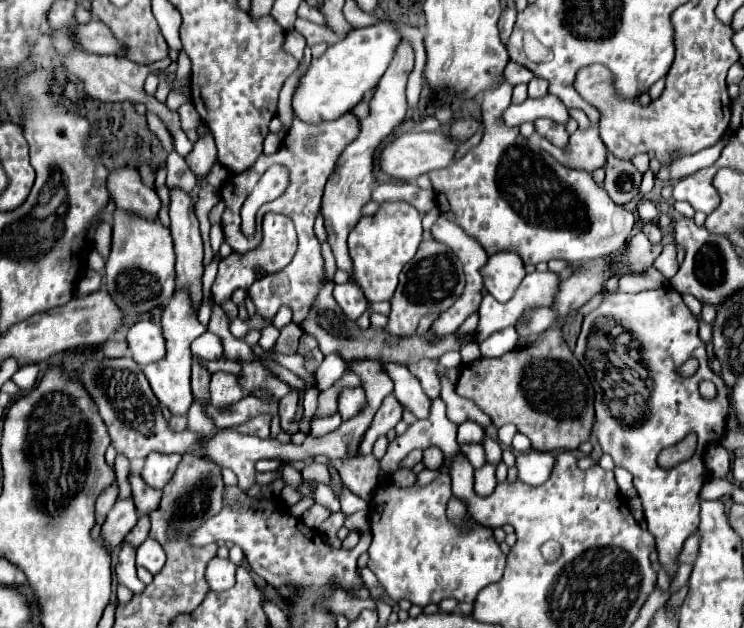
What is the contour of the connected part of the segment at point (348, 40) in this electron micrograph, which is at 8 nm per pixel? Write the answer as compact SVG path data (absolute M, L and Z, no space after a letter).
M378 22L366 28L356 28L346 38L340 38L320 58L312 60L308 74L302 78L302 84L292 98L294 114L304 118L304 122L316 124L350 112L380 82L400 42L402 36L394 22Z

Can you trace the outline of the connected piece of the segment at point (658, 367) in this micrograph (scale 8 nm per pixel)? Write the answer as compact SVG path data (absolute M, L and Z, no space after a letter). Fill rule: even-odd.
M662 286L656 290L638 292L638 294L604 292L602 304L594 312L590 312L582 322L582 332L578 336L574 354L588 370L588 376L592 378L592 386L596 392L594 434L598 438L598 444L602 446L602 452L614 458L616 466L626 468L634 476L634 486L644 506L644 518L648 522L648 530L656 536L660 564L670 572L670 576L674 576L674 570L678 568L676 558L682 550L682 544L698 528L698 522L700 522L698 518L700 488L706 480L706 468L702 460L704 450L706 446L710 446L712 442L718 442L724 436L726 416L728 416L728 390L722 378L714 374L708 366L706 344L698 336L698 322L694 314L688 310L688 306L684 304L682 294L672 290L672 286ZM688 358L698 358L700 368L694 376L684 378L678 374L678 368ZM700 380L712 380L716 388L722 390L722 394L718 392L712 400L702 398L698 392ZM690 432L698 436L698 446L694 456L686 462L680 462L674 468L660 468L656 462L660 450L678 444Z

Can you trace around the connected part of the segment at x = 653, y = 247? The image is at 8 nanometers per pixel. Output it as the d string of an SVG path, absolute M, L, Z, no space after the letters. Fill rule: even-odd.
M638 232L630 238L628 242L628 270L630 274L644 274L648 266L652 266L652 262L660 256L662 246L666 244L674 244L674 234L664 232L664 240L662 244L652 244L644 232Z

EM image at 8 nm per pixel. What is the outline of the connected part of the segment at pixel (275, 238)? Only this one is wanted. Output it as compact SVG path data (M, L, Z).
M268 212L264 214L262 221L263 239L260 245L248 254L238 254L232 252L228 258L220 260L220 268L218 268L218 276L212 284L212 298L216 304L222 304L226 300L232 298L234 290L244 288L248 290L252 286L252 282L257 280L259 273L270 274L282 270L296 254L296 230L290 218L276 214L276 212Z

